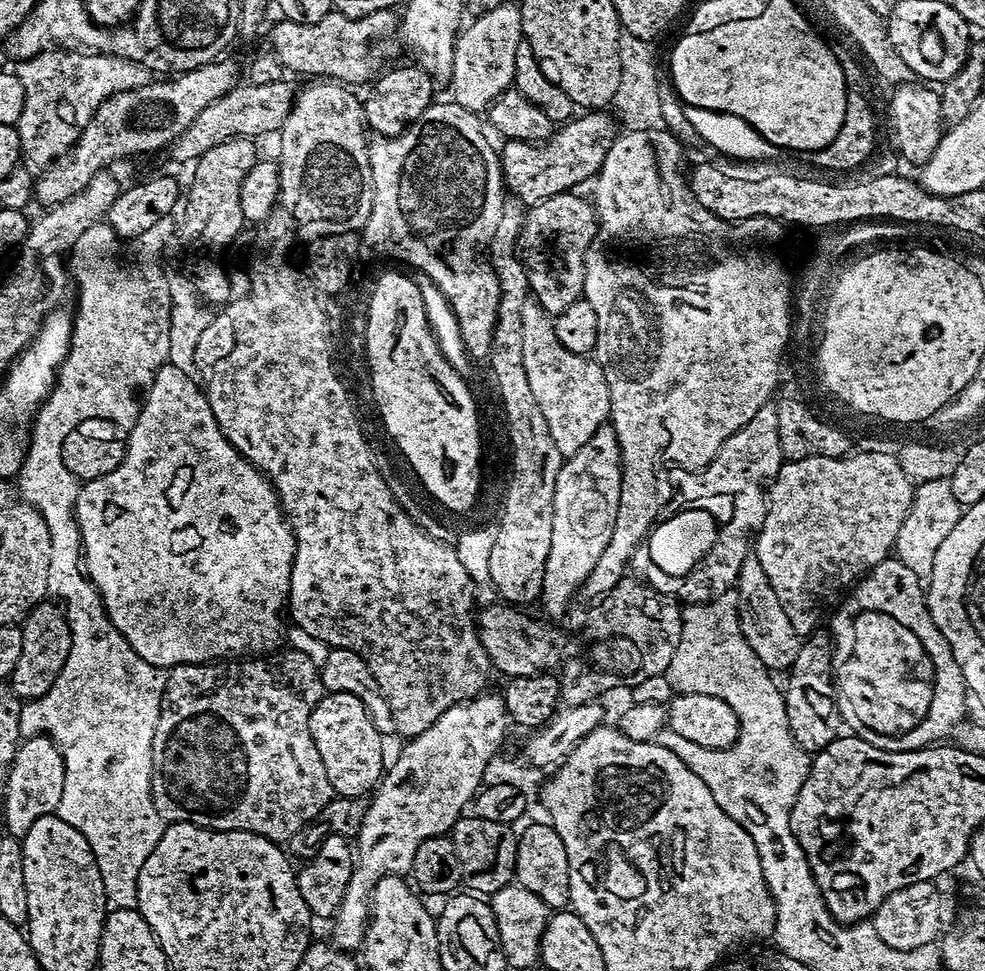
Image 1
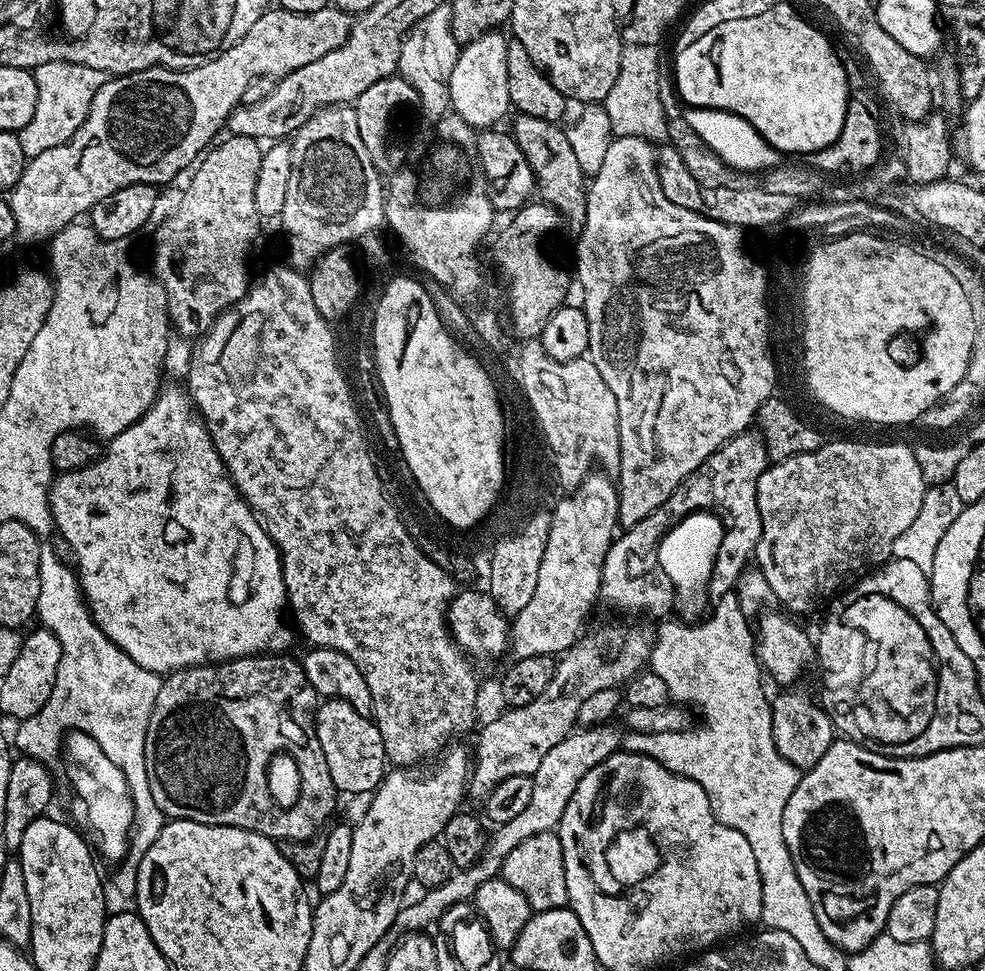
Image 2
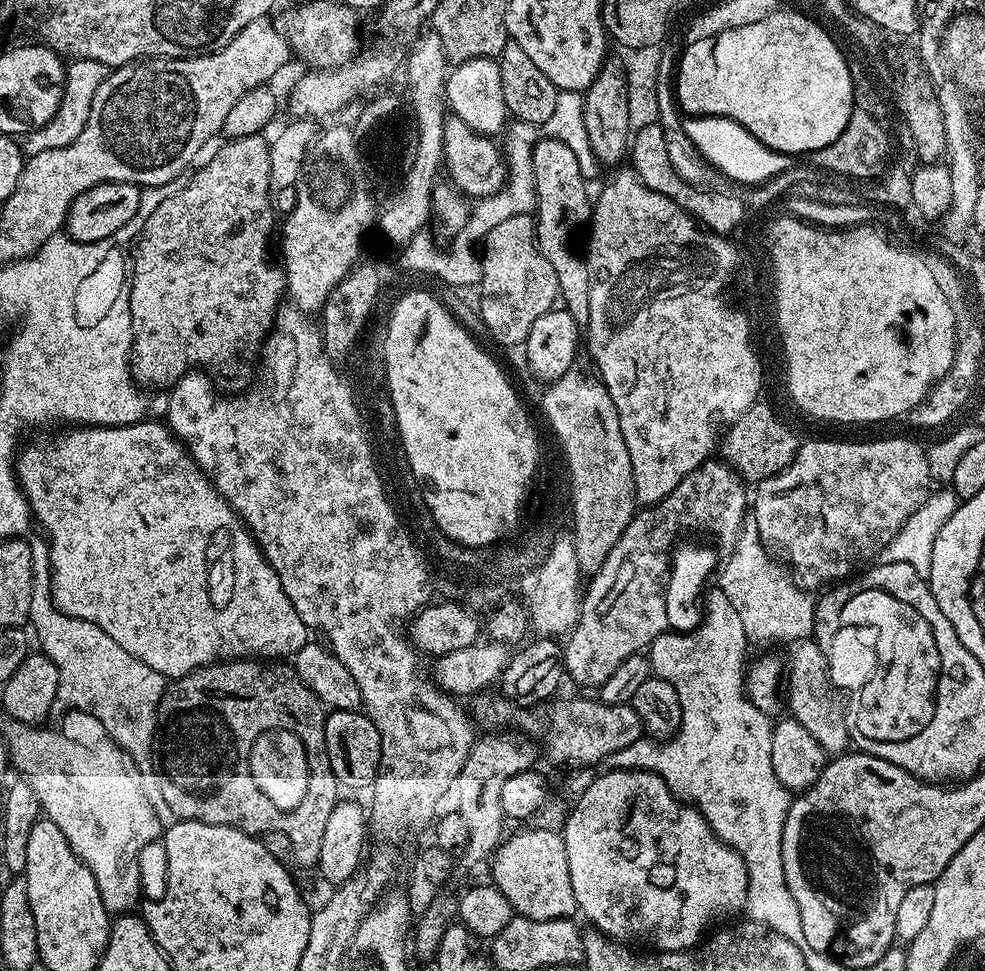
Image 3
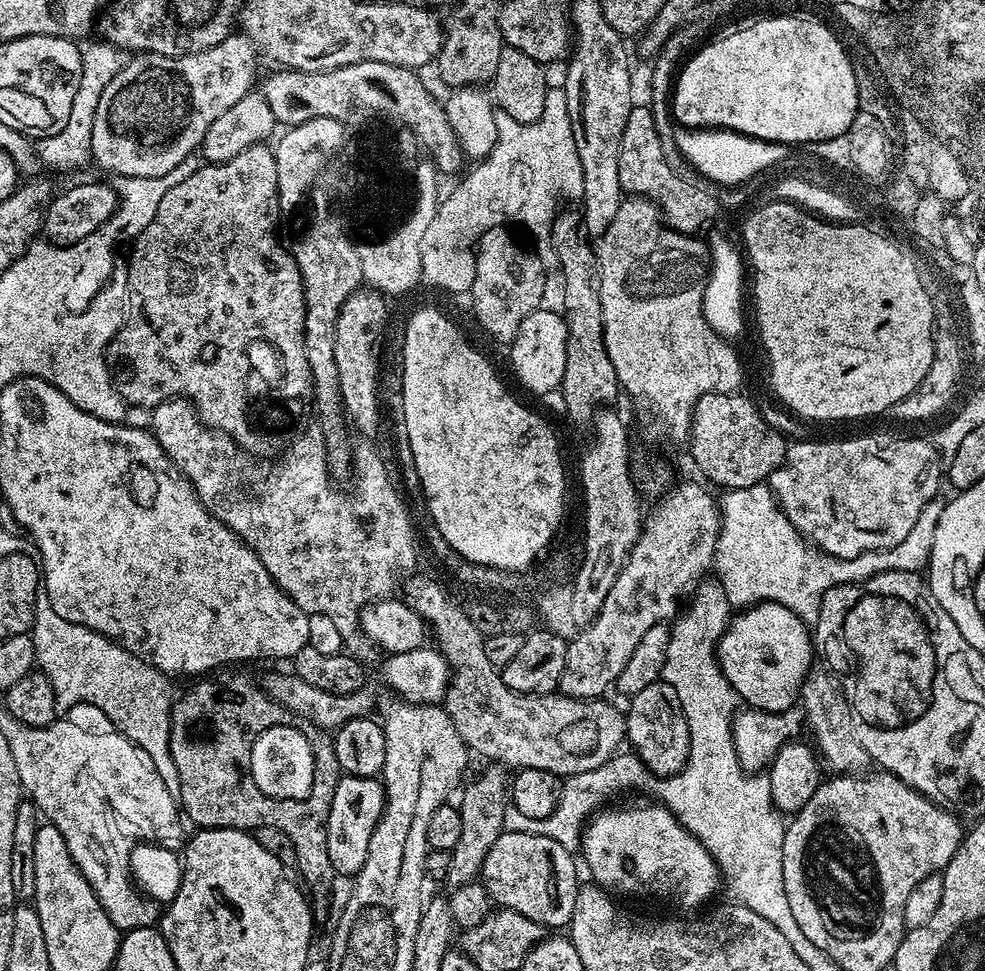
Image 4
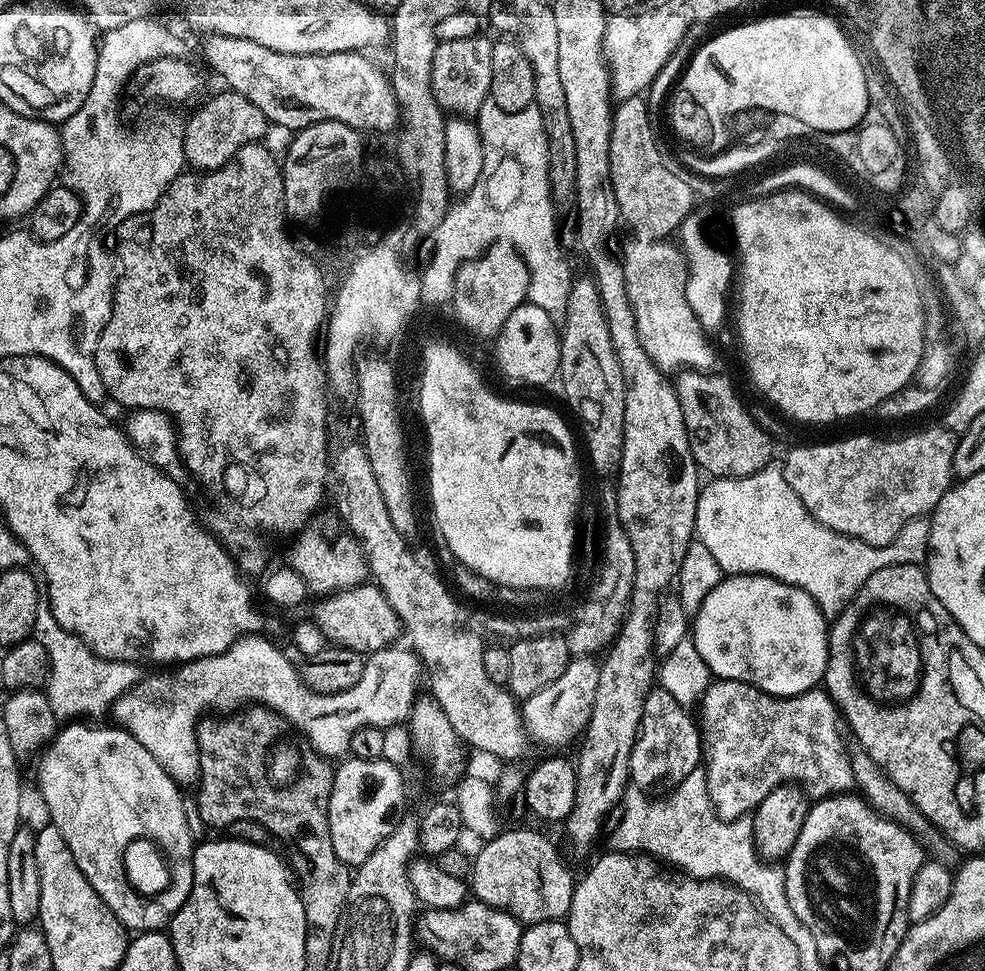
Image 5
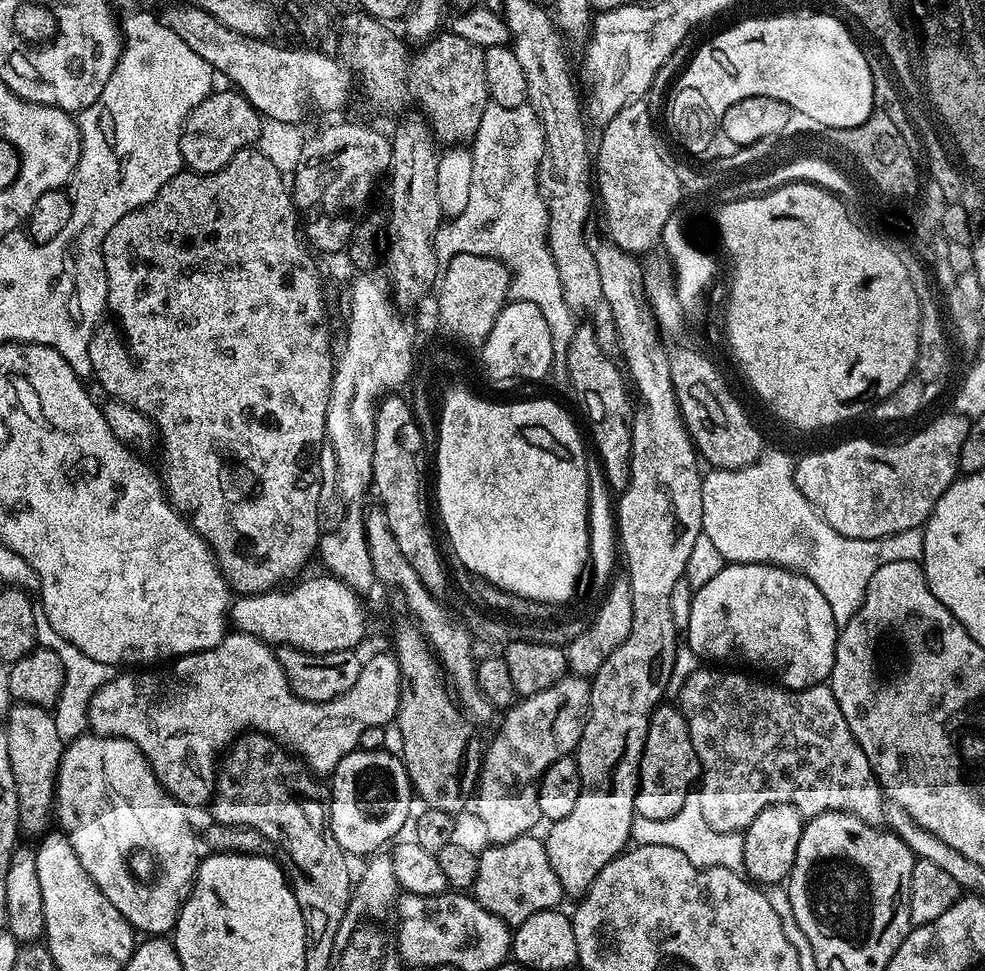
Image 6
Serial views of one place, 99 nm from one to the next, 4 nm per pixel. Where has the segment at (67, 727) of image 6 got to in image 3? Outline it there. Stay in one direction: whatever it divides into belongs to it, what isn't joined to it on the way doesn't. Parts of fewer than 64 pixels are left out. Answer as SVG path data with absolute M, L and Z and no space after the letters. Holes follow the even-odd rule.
M51 575L32 577L28 624L39 651L58 666L58 694L53 713L72 712L77 708L93 716L108 731L115 747L132 757L137 769L153 767L156 739L156 711L166 691L166 677L146 662L138 662L134 654L126 654L110 634L82 618L62 614L52 600ZM33 628L33 629L32 629ZM36 631L36 636L35 632Z

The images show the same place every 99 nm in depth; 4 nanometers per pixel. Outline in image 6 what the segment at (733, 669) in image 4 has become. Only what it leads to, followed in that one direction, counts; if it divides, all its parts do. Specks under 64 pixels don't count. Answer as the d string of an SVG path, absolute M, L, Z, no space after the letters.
M725 563L724 568L718 570L718 574L714 574L714 578L710 578L710 582L706 582L700 588L693 591L692 605L690 606L690 622L686 629L686 635L688 635L686 647L689 648L696 657L704 659L705 656L705 658L708 659L705 661L720 662L716 660L732 660L737 656L738 659L745 660L748 664L765 664L765 666L777 676L773 677L785 688L809 688L815 684L823 684L831 677L832 667L834 666L836 641L834 639L834 625L832 622L830 602L826 602L822 590L818 590L818 586L814 586L814 582L810 582L810 578L806 578L800 572L787 566Z

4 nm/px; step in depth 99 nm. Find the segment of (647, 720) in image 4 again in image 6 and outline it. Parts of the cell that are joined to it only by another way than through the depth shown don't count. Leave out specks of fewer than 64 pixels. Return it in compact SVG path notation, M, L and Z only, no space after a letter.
M661 702L652 711L648 723L648 733L644 739L644 749L640 759L640 786L636 789L636 815L642 818L674 818L678 810L693 795L692 787L697 787L702 776L700 759L690 742L688 719L680 713L675 703Z

